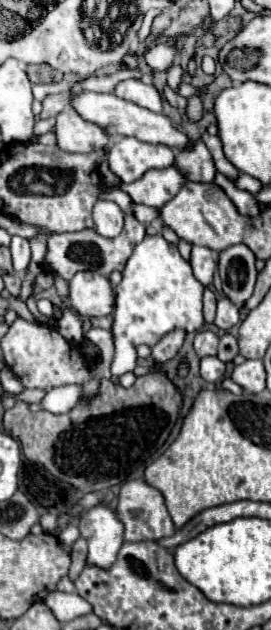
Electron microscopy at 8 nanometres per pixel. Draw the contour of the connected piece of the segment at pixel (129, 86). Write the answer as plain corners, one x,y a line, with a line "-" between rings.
128,79
128,81
118,83
114,87
114,95
126,101
132,101
144,109
150,109
150,111
162,109
162,95
152,85
144,85
138,79

